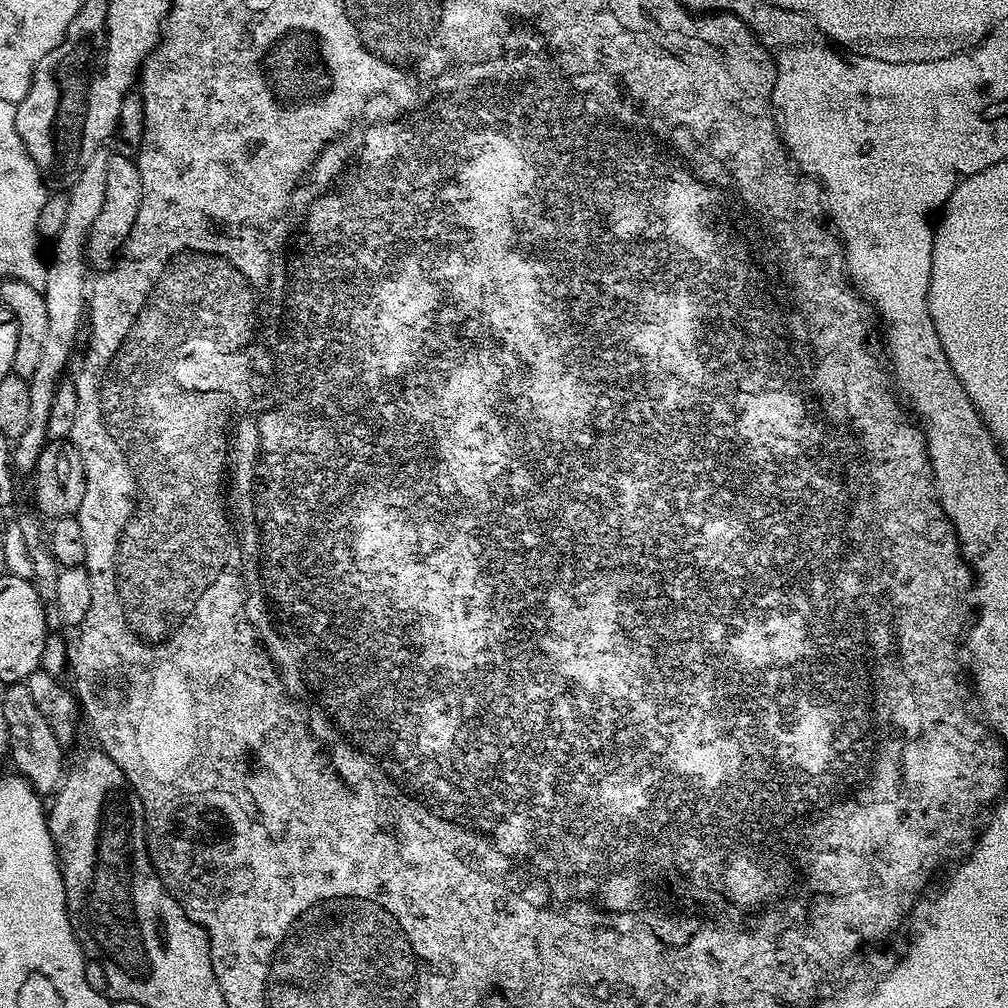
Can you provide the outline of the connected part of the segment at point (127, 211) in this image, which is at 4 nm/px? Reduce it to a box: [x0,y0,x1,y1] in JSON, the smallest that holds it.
[84,155,142,273]

